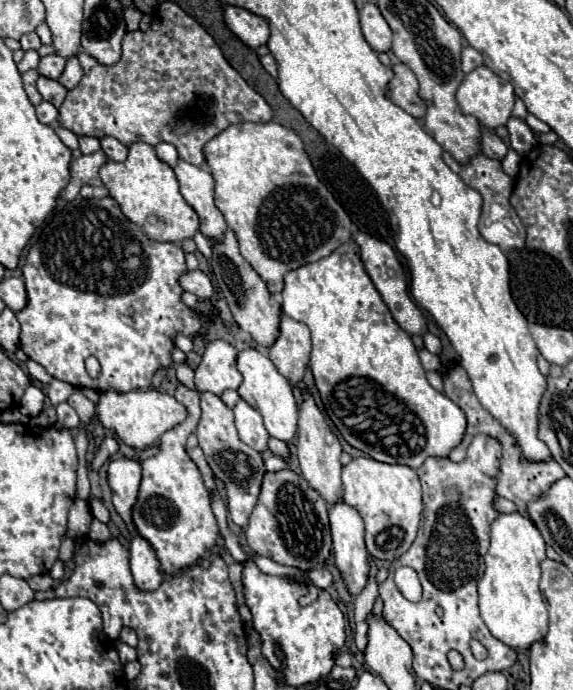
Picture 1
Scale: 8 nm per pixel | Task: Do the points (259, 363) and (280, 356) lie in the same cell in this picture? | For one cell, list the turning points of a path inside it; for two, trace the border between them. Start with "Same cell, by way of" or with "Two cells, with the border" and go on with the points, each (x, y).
Two cells, with the border (267, 351), (269, 358), (271, 359), (271, 362), (275, 364), (277, 370), (292, 385)

